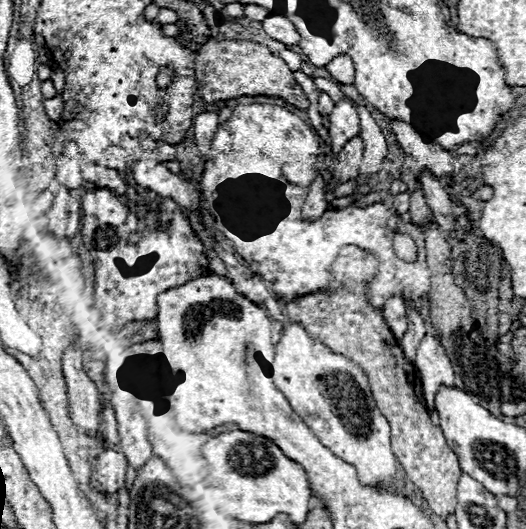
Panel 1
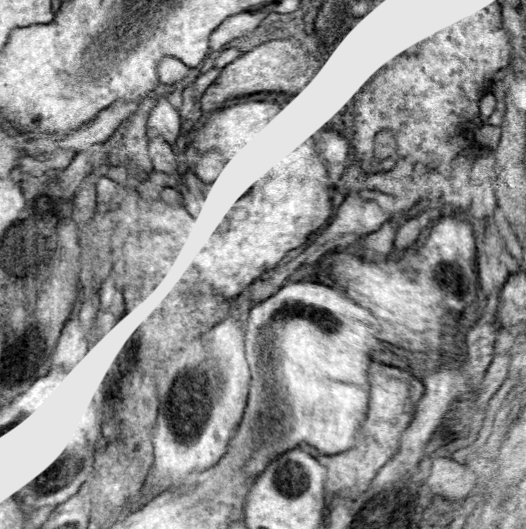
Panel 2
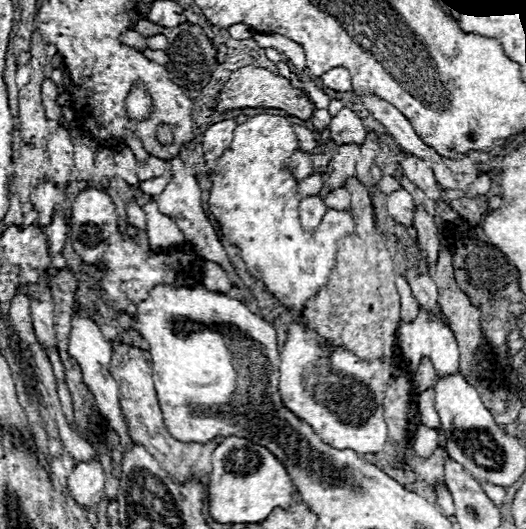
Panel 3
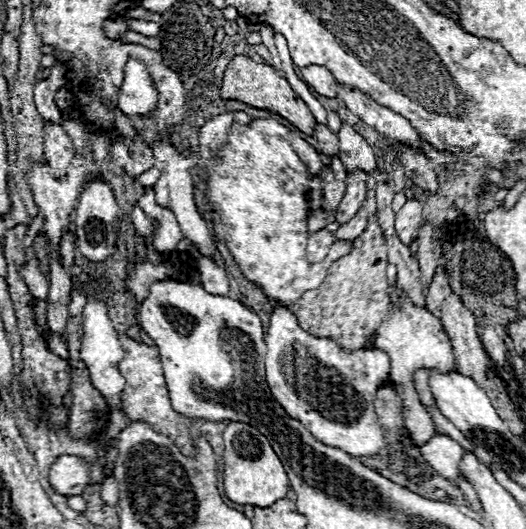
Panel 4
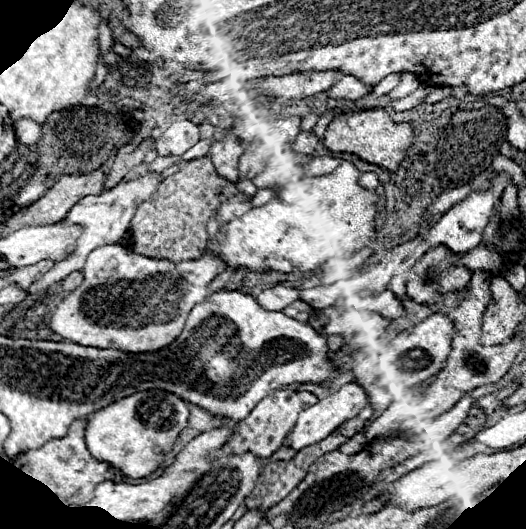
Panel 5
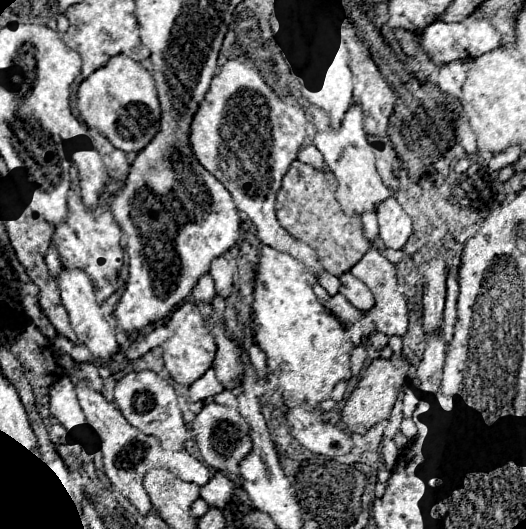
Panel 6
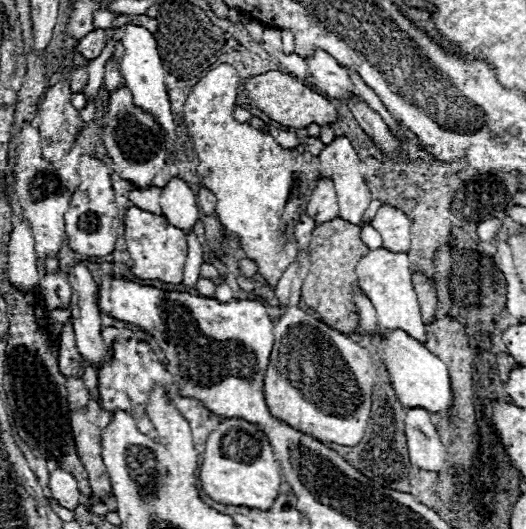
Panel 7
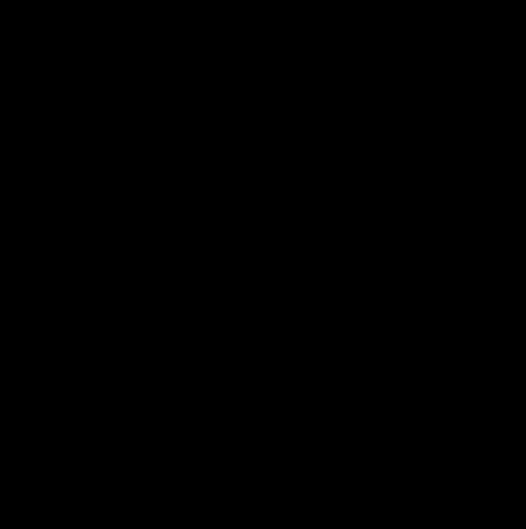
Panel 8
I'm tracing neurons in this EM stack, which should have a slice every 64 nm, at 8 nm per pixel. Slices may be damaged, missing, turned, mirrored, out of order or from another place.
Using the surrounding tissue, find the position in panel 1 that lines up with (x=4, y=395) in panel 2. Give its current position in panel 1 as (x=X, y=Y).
(x=495, y=407)

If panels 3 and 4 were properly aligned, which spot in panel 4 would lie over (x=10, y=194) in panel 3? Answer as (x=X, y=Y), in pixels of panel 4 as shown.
(x=17, y=196)

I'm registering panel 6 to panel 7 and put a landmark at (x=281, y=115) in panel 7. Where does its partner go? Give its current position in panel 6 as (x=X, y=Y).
(x=366, y=380)

